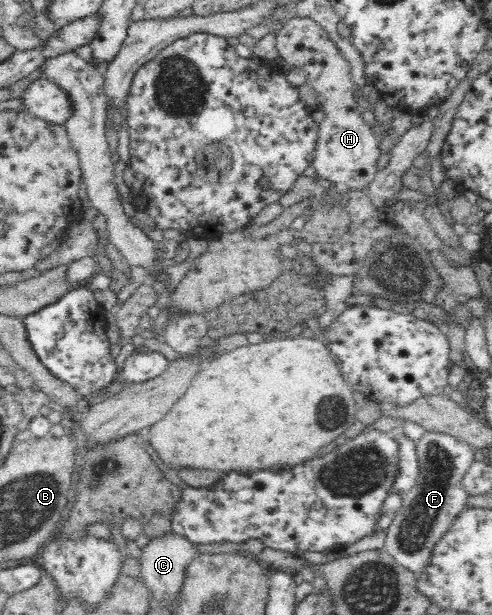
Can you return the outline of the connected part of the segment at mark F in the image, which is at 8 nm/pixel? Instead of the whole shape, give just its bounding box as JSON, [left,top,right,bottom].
[384,430,476,573]

